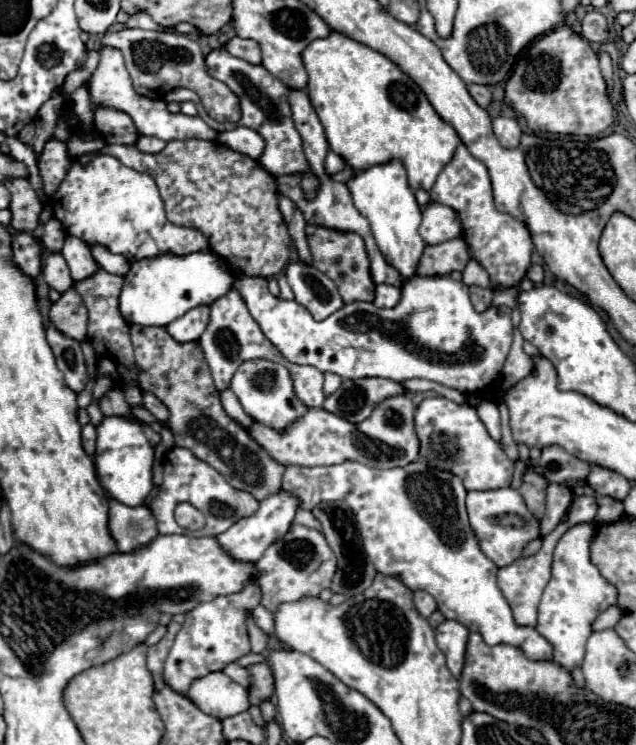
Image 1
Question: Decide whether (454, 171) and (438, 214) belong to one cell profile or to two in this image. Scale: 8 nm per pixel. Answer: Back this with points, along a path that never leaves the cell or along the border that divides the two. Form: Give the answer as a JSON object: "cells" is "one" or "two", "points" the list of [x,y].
{"cells":"two","points":[[430,202],[450,206],[454,211],[457,211],[462,224],[462,237]]}

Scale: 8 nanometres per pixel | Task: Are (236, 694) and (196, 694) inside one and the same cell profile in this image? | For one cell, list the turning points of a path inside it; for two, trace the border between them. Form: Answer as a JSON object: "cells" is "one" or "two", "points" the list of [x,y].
{"cells":"one","points":[[216,695]]}

